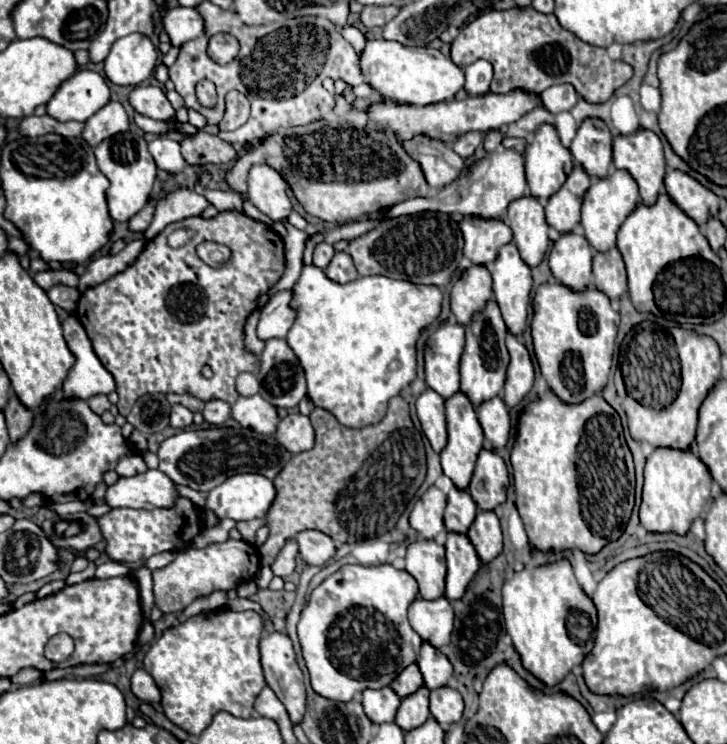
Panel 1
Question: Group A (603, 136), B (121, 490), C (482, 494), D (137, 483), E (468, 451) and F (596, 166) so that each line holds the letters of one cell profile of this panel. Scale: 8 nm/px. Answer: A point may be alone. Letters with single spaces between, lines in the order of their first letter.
A F
B D
C
E

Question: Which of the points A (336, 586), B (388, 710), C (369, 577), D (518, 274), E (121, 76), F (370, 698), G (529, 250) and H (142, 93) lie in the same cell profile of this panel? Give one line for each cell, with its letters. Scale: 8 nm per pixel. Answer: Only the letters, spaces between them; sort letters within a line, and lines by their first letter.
A C
B F
D
E
G
H

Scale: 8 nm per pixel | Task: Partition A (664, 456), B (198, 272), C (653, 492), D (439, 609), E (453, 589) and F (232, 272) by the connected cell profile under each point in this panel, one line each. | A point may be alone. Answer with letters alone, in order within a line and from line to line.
A C
B F
D
E

